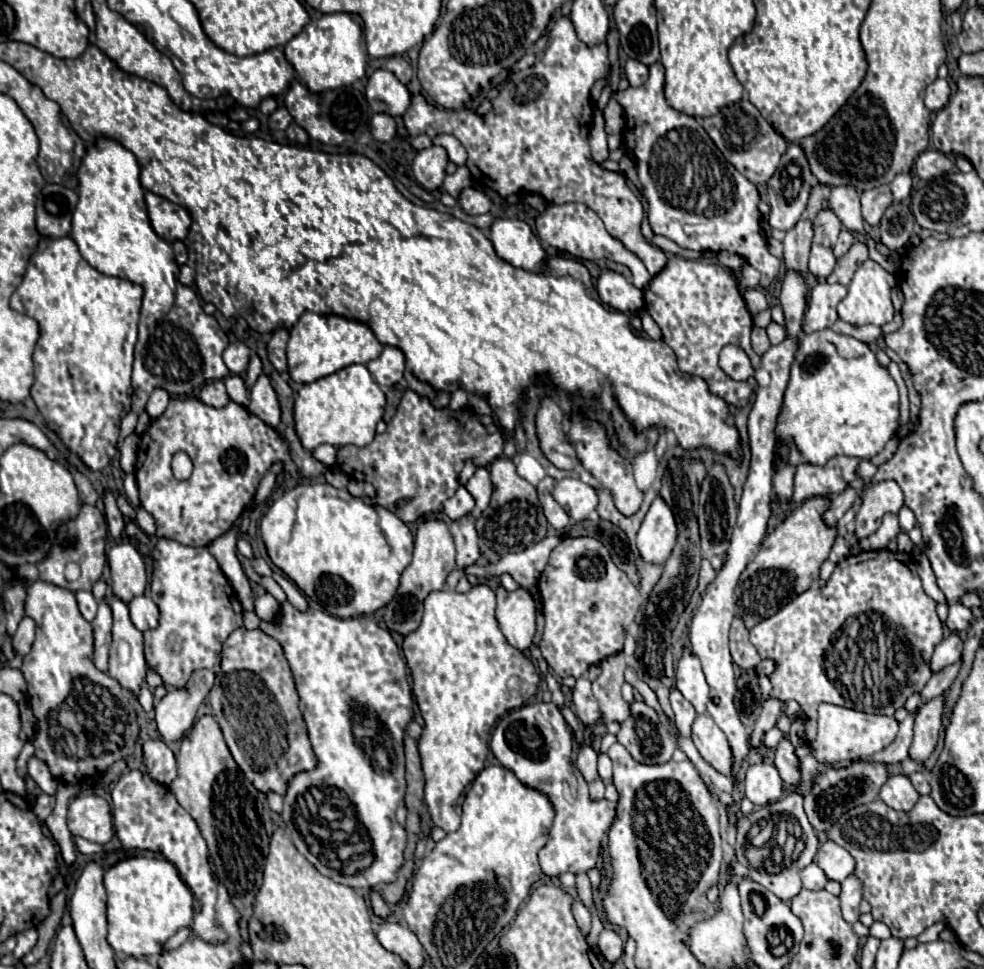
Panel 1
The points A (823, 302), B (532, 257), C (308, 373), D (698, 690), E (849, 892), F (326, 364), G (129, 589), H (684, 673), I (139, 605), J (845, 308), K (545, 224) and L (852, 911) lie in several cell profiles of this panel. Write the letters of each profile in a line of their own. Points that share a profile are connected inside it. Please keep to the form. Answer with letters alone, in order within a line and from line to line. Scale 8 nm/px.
A
B
C F
D H
E L
G
I
J
K

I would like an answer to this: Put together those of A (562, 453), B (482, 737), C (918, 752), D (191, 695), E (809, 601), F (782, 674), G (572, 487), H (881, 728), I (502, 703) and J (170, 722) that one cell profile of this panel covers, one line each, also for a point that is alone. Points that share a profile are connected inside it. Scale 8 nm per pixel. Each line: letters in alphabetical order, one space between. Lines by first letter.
A
B I
C
D J
E F
G
H

